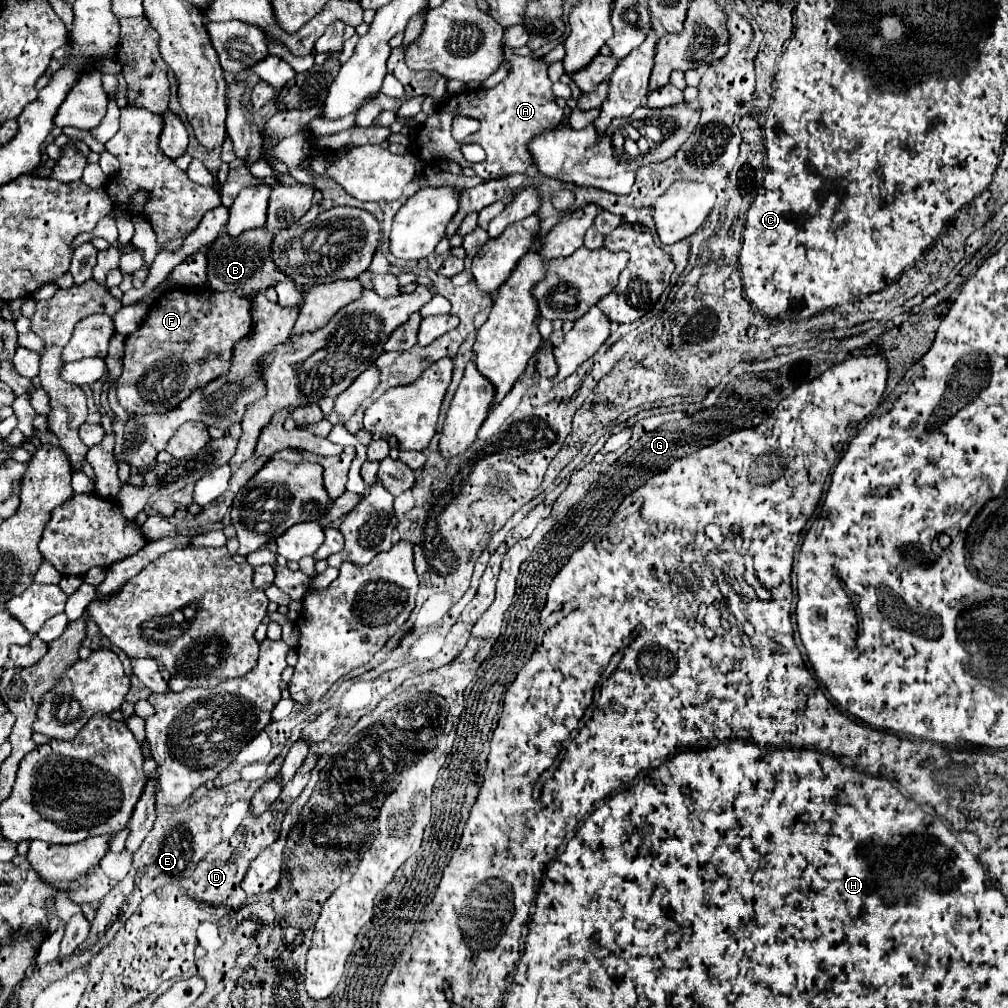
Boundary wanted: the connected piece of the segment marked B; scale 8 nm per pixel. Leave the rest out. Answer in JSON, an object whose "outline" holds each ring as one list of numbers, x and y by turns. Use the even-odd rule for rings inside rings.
{"outline":[[256,227,240,233,238,237,232,237,228,233,222,233,206,253,208,267,208,283,216,291,234,291,234,293,254,293,254,291,264,291,270,285,276,285,282,281,286,275,276,267,272,259,272,239,276,237,278,231,266,229,266,227]]}

